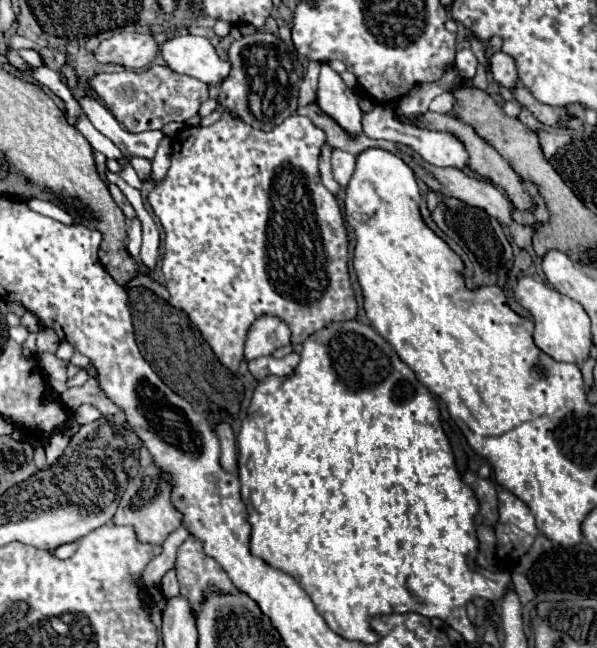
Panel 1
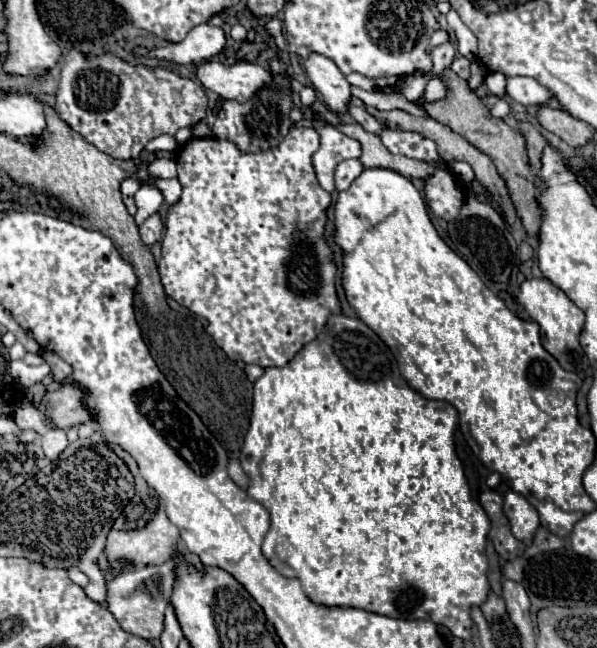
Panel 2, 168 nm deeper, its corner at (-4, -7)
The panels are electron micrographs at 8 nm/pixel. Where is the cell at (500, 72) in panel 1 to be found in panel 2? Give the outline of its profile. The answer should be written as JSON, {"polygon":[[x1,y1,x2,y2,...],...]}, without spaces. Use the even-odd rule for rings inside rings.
{"polygon":[[510,77,506,85,506,93,520,105,530,107,530,105,546,105,552,99,552,93,546,91,536,79,530,77]]}

